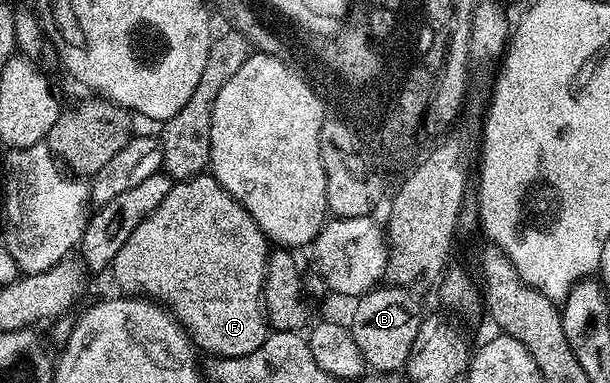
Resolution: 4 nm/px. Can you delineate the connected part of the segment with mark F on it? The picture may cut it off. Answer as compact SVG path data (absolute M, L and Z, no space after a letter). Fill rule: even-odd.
M203 172L194 178L175 181L171 185L168 196L164 196L164 200L160 200L160 204L143 220L140 228L136 228L136 232L132 232L132 236L128 236L124 248L120 248L120 252L116 252L112 273L114 273L114 282L122 289L119 291L123 295L141 296L157 302L159 306L165 306L203 355L206 353L210 354L206 356L214 358L235 358L256 352L256 348L260 348L260 344L264 344L268 333L268 319L264 309L264 291L266 289L266 267L270 265L271 249L272 246L266 234L256 224L256 220L252 220L250 213L219 184L213 174Z

